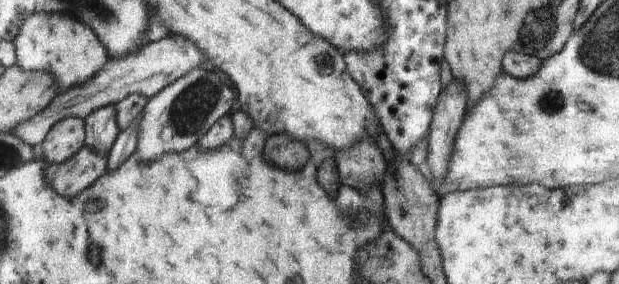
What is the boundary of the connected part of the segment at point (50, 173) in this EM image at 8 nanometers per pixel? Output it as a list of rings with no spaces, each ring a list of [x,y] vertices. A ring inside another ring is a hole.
[[[84,145],[76,154],[60,164],[47,164],[45,181],[57,193],[71,200],[107,171],[108,156]]]

